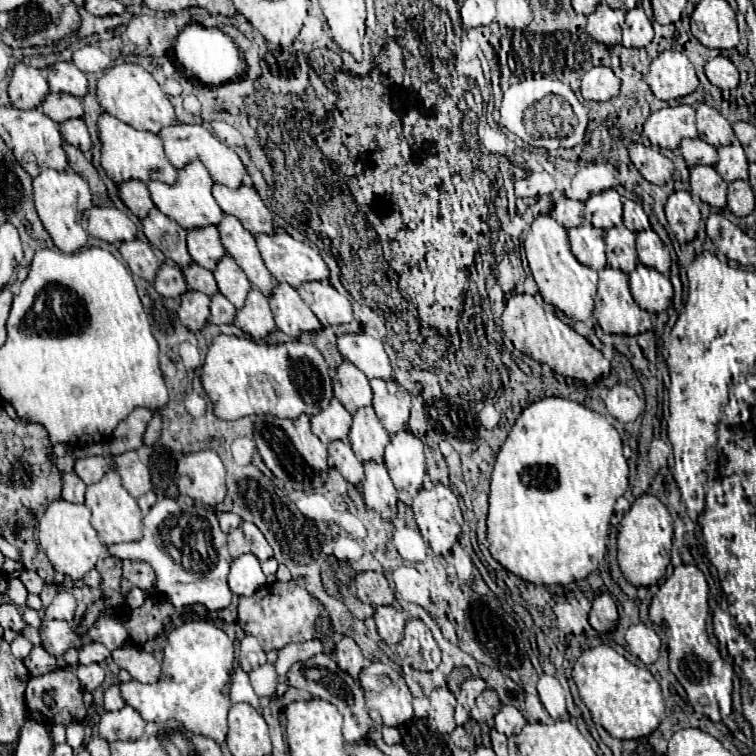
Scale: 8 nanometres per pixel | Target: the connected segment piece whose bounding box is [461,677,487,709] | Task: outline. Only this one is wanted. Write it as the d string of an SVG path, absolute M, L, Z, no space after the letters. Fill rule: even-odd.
M471 677L461 686L461 693L466 697L470 709L476 706L476 698L487 688L481 678Z

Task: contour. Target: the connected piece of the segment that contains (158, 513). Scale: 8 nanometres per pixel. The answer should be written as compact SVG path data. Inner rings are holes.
M164 498L156 502L148 516L144 518L142 526L142 538L140 542L128 542L128 544L112 544L108 546L108 556L112 558L130 558L130 560L142 560L148 562L156 572L156 588L168 596L168 600L174 604L174 608L204 604L208 610L220 610L230 604L232 592L228 588L226 576L230 568L230 554L226 548L226 534L218 526L218 518L212 510L206 510L204 506L180 506L172 498Z

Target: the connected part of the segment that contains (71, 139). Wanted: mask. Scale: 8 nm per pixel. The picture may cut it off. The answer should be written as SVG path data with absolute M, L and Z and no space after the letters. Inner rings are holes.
M72 118L72 120L62 122L62 124L60 124L60 134L62 134L62 138L64 138L68 144L80 148L82 152L90 152L92 140L90 140L90 134L88 134L86 124L84 124L82 118Z

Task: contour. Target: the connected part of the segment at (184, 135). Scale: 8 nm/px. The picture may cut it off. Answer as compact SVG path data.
M172 124L172 126L166 126L160 130L160 138L164 142L164 152L174 168L182 168L184 164L198 158L208 168L214 182L220 182L230 188L236 188L236 184L242 184L242 180L246 176L246 168L244 168L242 160L236 156L236 152L232 152L228 146L224 146L204 126L200 126L200 124Z

